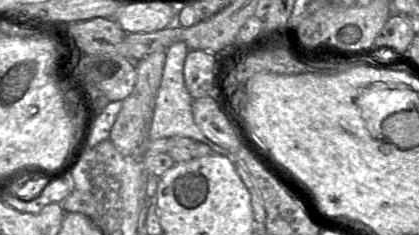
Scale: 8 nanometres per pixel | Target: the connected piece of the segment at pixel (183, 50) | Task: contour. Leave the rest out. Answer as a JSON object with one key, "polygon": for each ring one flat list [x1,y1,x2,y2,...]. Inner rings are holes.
{"polygon":[[184,42,173,43,166,50,166,61,161,85,156,96,154,112,148,129,148,141,159,138,188,137,207,144,214,153,229,155,229,151,208,139,194,121,192,111,193,98,189,94,184,80,184,64,190,49]]}

